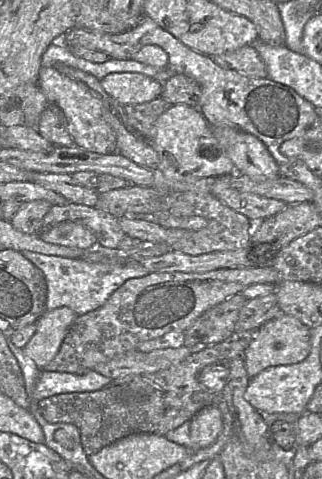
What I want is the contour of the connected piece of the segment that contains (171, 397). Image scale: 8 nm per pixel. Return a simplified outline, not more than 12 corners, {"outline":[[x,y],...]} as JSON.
{"outline":[[249,339],[93,392],[38,401],[75,425],[88,456],[135,433],[165,436],[199,412],[199,373]]}

